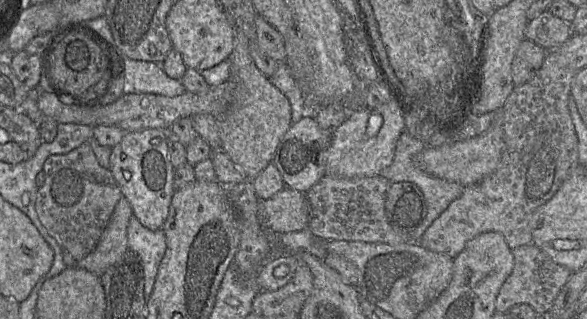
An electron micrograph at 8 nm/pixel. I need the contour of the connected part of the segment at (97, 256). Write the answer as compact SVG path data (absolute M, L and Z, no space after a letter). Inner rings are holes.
M122 196L95 248L74 266L100 276L120 261L128 252L127 227L132 215L128 200Z

